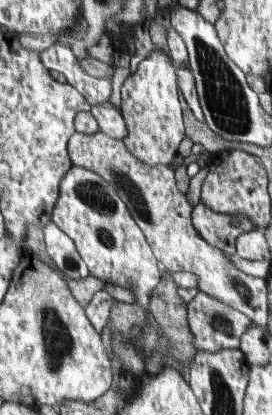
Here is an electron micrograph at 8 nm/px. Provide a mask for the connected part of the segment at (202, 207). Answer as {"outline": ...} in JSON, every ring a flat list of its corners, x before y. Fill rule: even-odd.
{"outline":[[202,200,192,210,192,225,202,239,223,250,228,256,236,254,236,238,244,232,256,229,252,220,242,214,218,214,210,210]]}

